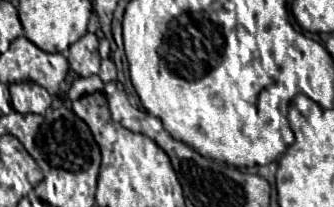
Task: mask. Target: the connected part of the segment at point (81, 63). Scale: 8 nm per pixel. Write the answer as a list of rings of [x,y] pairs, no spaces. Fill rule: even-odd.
[[[87,32],[81,40],[71,44],[69,48],[69,64],[79,76],[93,76],[99,72],[99,52],[97,52],[97,36]]]

